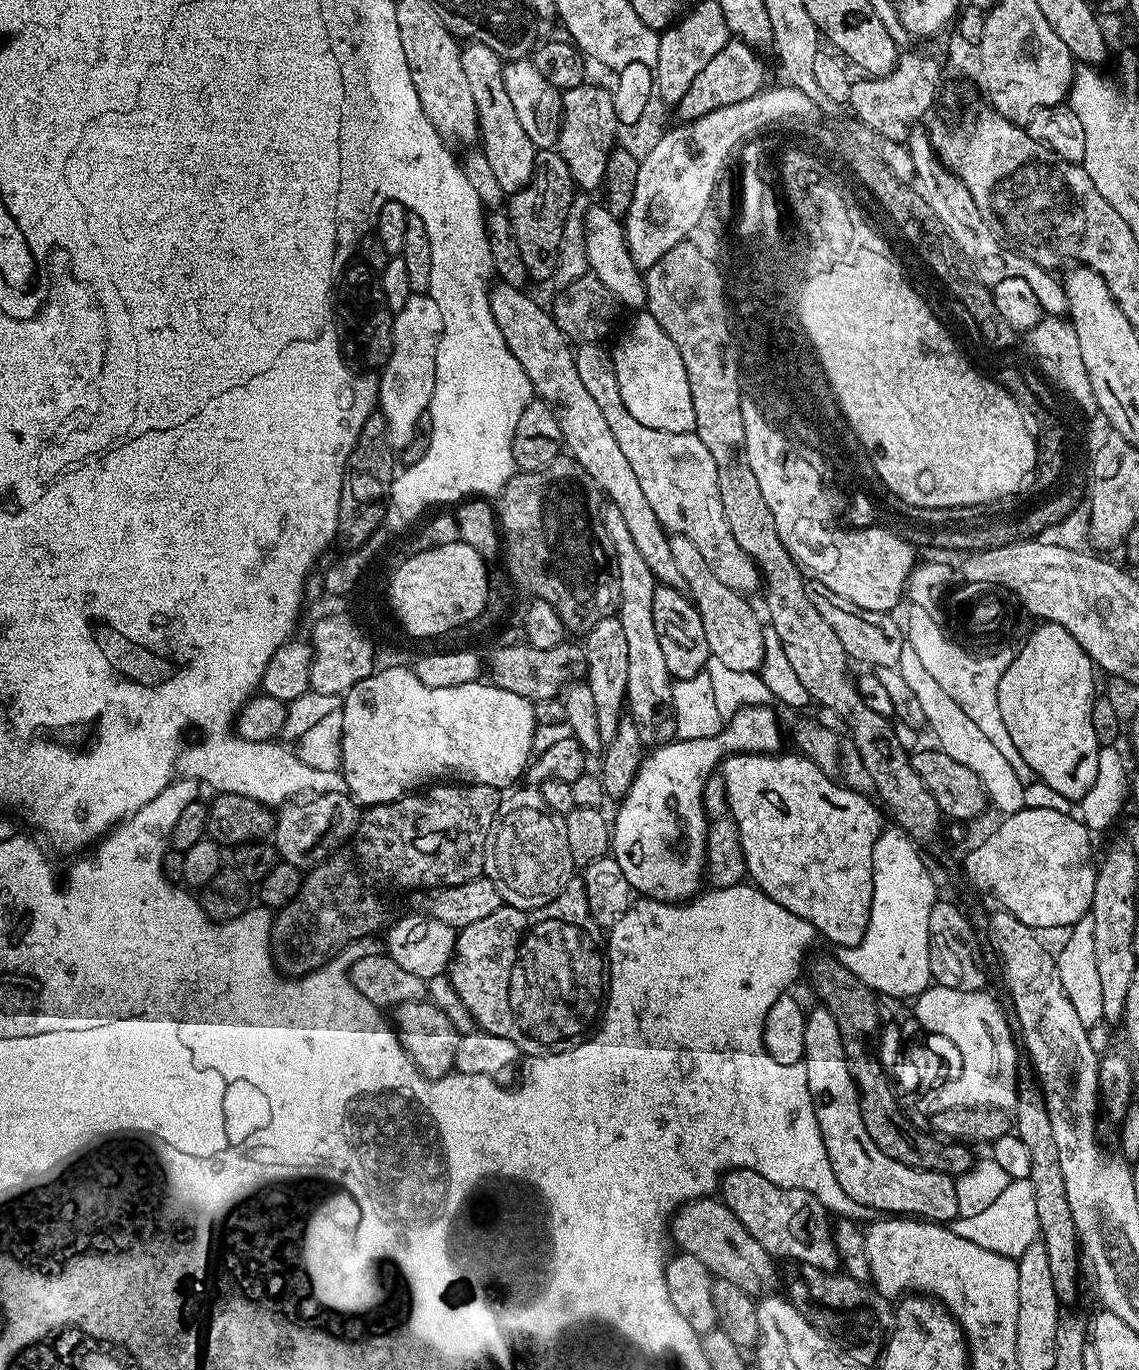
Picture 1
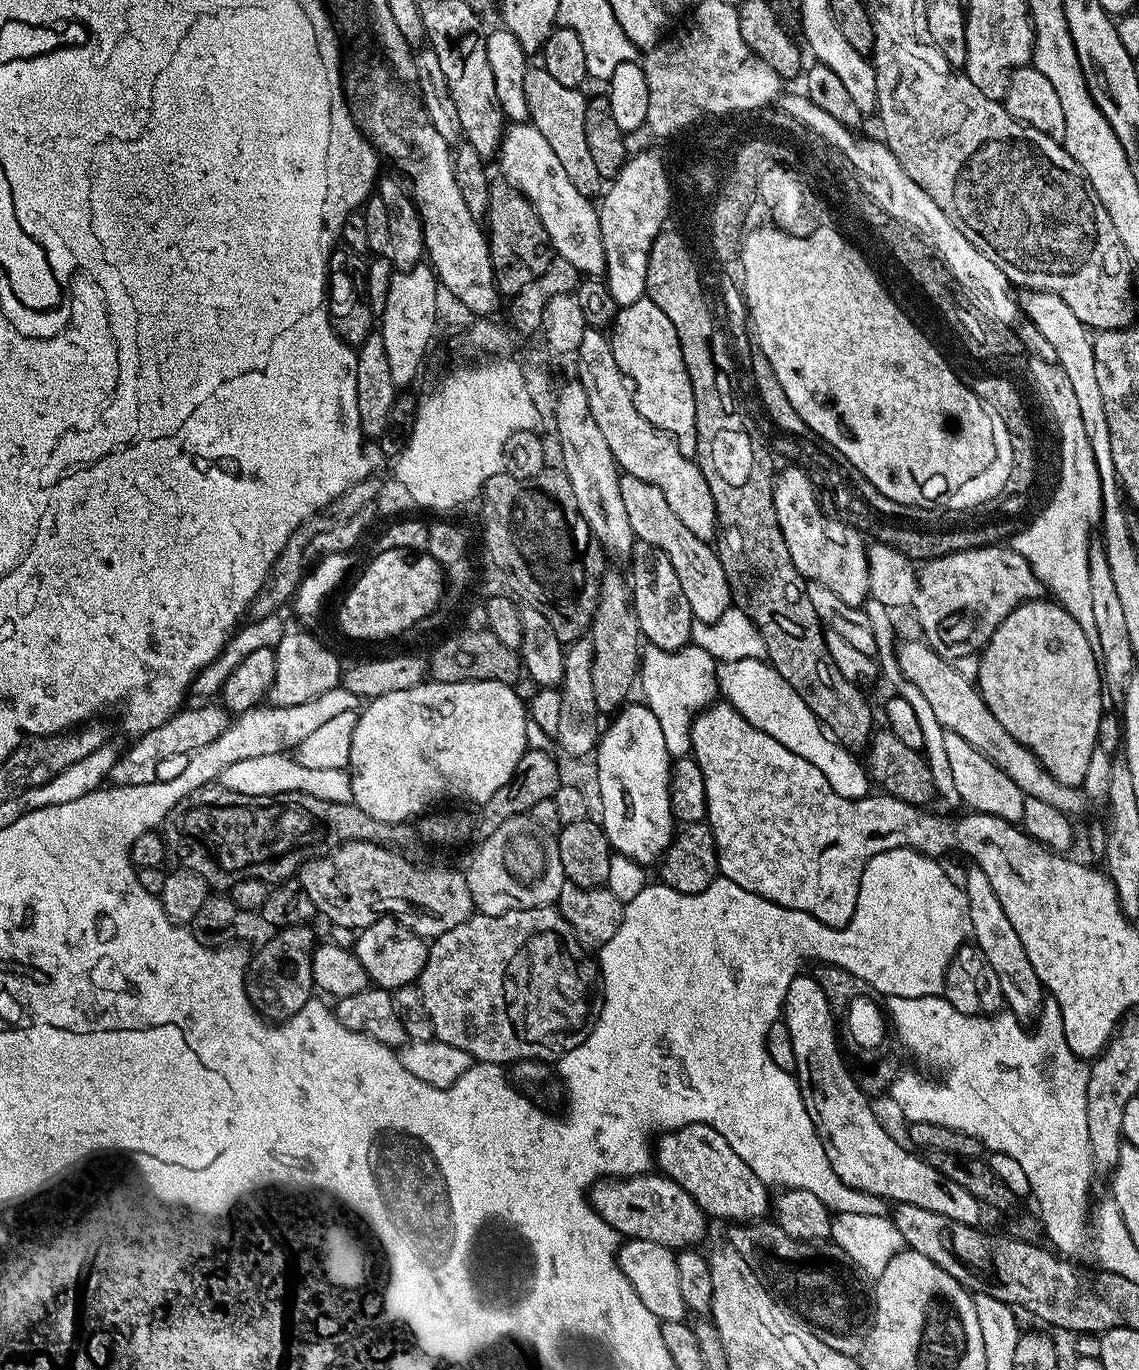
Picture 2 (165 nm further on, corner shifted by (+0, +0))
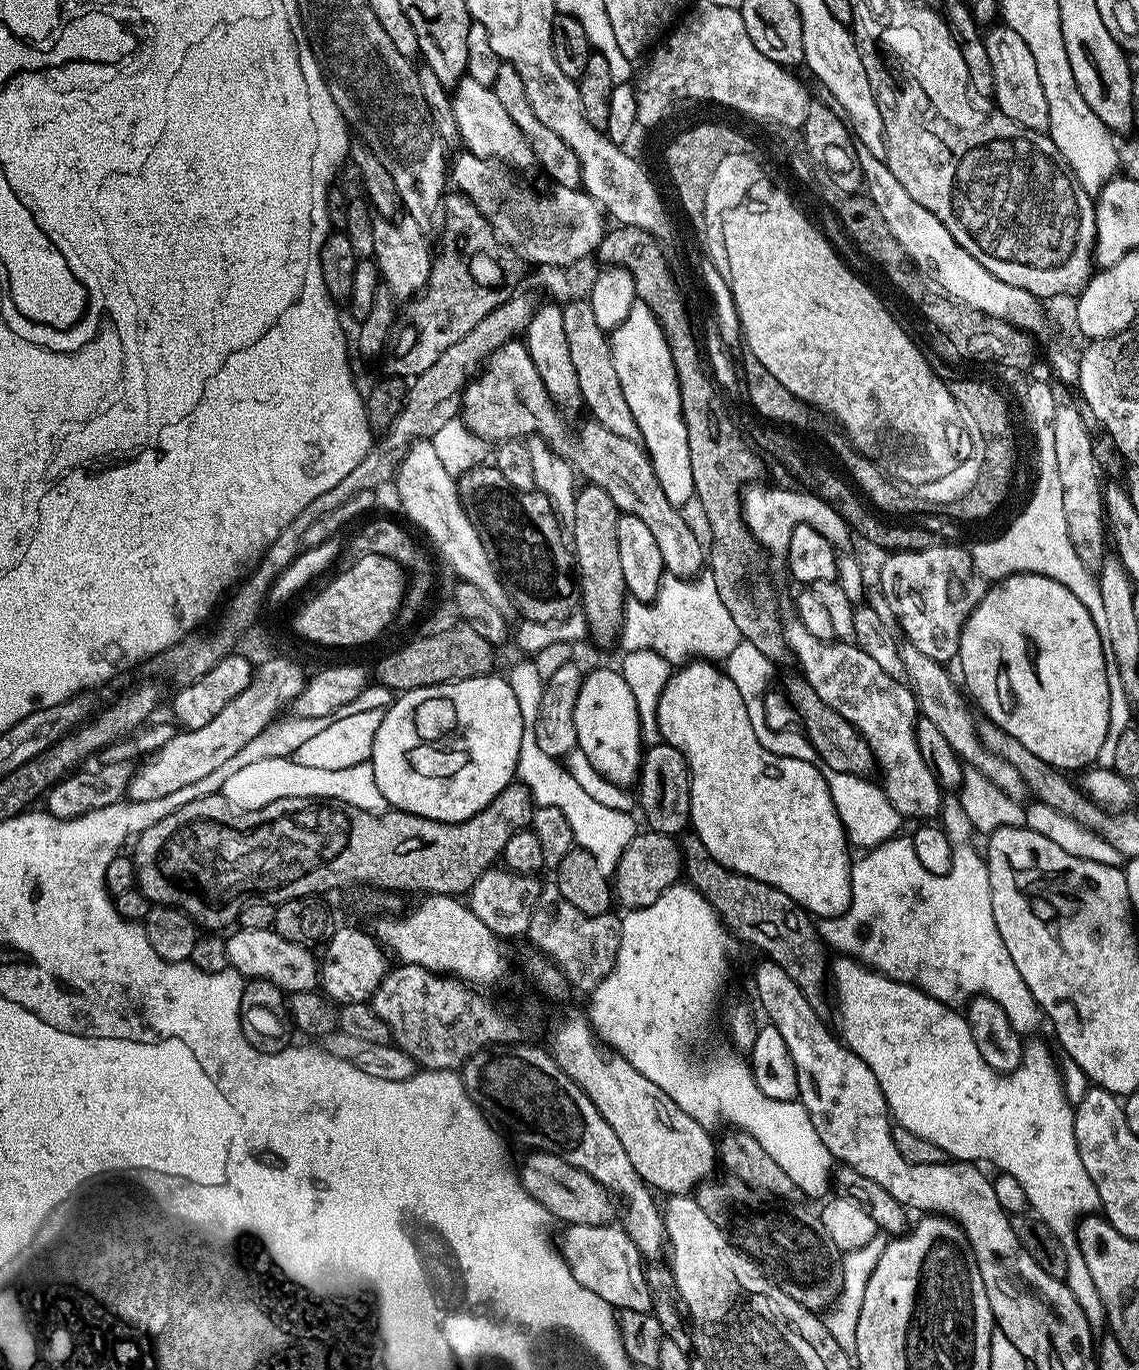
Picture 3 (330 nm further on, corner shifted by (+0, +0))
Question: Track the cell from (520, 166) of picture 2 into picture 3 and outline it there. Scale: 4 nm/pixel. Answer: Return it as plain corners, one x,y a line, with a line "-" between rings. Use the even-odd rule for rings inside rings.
465,78
456,85
450,97
458,134
461,135
460,143
467,151
483,160
497,161
512,170
536,164
536,155
532,153
528,139
524,137
522,130
518,130
514,118
506,114
506,108
502,106
502,102
498,102
492,88

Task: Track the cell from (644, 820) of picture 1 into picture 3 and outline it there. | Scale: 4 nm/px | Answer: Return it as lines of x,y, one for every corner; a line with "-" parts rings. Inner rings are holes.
615,667
596,668
585,675
578,690
578,702
574,702
574,726
578,747
598,774
621,786
637,783
642,759
638,706
630,686
626,686
626,678

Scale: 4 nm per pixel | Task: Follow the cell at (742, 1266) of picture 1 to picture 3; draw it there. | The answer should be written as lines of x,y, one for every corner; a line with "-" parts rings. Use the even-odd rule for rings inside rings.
549,1152
527,1153
528,1157
518,1164
520,1184
533,1200
537,1200
551,1217
557,1216
564,1220
565,1225
570,1224
607,1224
613,1218
612,1203
614,1197
607,1188
598,1183
590,1174
586,1174
581,1168
576,1168
570,1162
566,1162
560,1156

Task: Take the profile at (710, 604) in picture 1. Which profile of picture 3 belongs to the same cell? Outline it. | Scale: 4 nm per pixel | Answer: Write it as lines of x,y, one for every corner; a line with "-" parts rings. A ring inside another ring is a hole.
513,338
488,356
479,369
478,378
469,380
464,388
459,415
469,432
485,442
539,438
545,445
552,446
556,440
555,451
581,477
588,476
584,477
587,483
606,490
621,513
646,522
650,534
654,534
658,542
667,575
685,578
700,575
706,564
705,545
700,545
695,530
684,521
685,513
662,494
648,453
637,441
613,434
606,426
595,422
582,425
576,436
568,432
569,421
546,394
546,386
542,378
538,378
534,362
530,362
527,344

